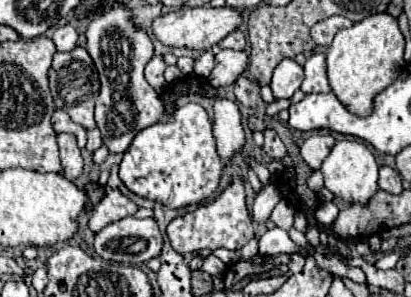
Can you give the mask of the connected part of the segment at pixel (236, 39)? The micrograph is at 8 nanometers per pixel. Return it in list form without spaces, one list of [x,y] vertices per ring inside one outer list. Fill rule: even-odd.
[[[234,30],[226,38],[222,38],[218,42],[218,46],[220,48],[232,48],[232,50],[244,50],[244,46],[246,46],[246,34],[242,30]]]

